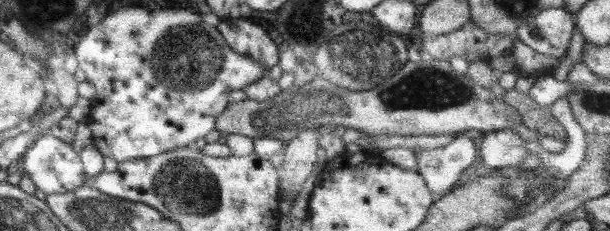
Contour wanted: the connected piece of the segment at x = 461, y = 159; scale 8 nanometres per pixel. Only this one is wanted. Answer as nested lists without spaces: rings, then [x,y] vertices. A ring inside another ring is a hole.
[[[461,133],[446,146],[415,150],[417,172],[423,177],[435,200],[449,193],[463,172],[478,161],[477,146],[478,141]]]

